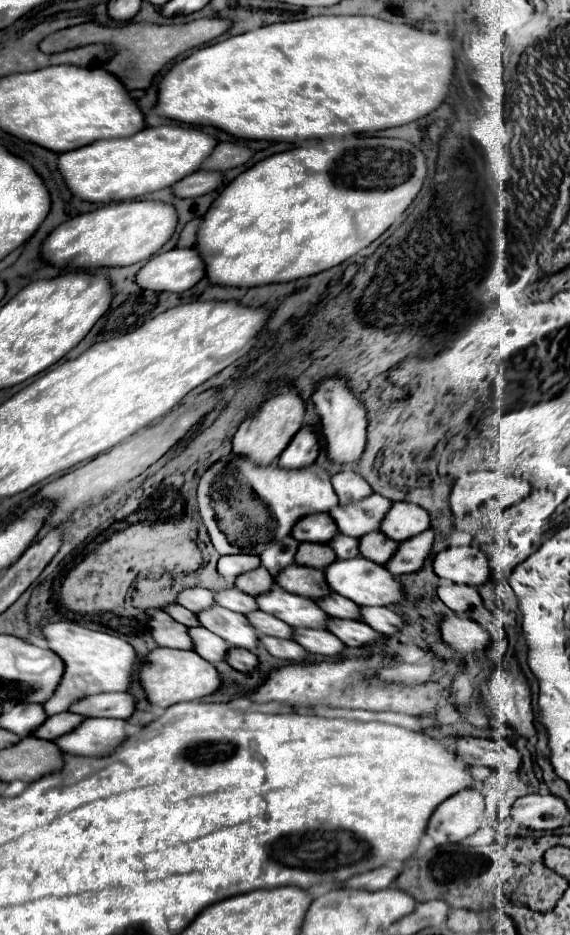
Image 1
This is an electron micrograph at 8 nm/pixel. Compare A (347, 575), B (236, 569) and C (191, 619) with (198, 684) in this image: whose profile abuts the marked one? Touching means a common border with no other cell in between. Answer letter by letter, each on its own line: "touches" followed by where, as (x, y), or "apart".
A: apart
B: apart
C: apart

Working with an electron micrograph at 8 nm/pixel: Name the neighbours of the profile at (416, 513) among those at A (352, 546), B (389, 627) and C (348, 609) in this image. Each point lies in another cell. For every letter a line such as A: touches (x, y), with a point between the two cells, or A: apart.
A: apart
B: apart
C: apart

